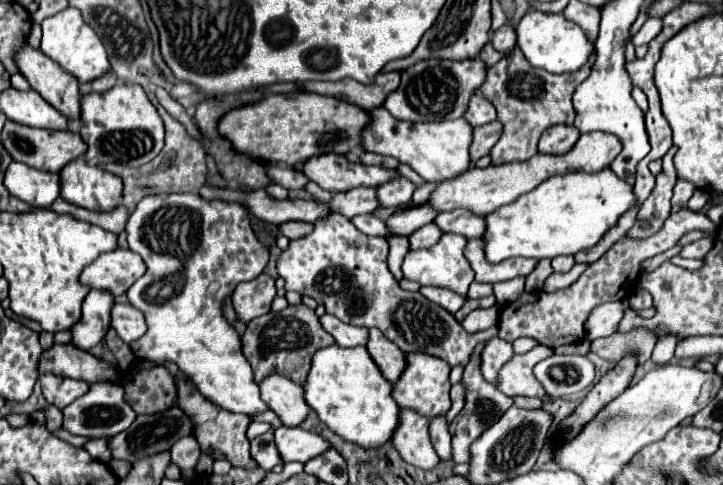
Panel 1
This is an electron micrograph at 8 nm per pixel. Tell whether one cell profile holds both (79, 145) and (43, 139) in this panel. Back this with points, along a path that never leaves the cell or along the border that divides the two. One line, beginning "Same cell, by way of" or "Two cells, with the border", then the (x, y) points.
Same cell, by way of (61, 141)

